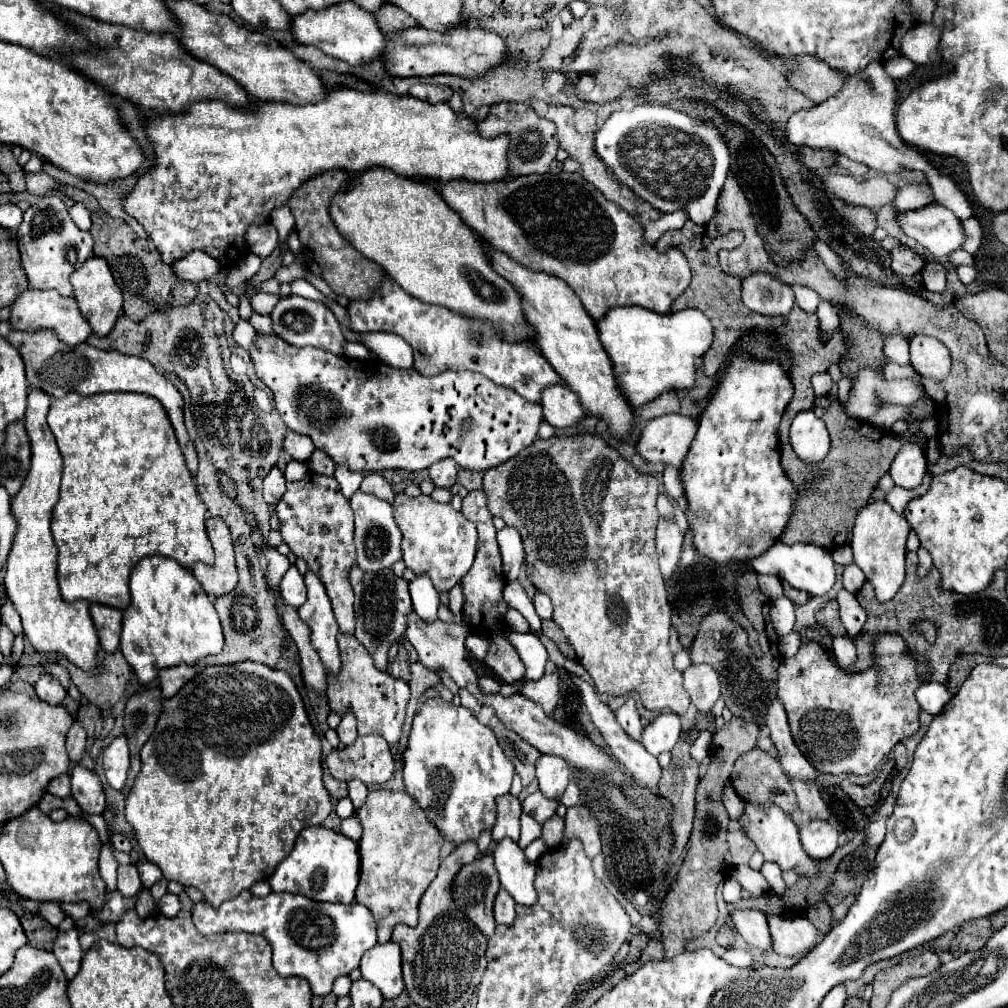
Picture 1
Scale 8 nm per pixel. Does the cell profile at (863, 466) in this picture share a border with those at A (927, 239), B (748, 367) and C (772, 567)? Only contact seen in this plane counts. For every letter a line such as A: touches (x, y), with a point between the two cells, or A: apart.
A: apart
B: touches (795, 488)
C: touches (805, 542)

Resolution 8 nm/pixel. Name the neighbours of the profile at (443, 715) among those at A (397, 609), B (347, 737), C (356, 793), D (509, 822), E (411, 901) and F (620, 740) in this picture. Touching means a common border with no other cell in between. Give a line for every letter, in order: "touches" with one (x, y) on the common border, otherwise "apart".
A: apart
B: apart
C: apart
D: touches (495, 809)
E: touches (424, 814)
F: apart

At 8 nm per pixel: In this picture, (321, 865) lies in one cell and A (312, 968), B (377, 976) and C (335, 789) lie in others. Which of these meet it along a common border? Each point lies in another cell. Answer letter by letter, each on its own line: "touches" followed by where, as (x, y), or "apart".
A: touches (312, 899)
B: apart
C: apart

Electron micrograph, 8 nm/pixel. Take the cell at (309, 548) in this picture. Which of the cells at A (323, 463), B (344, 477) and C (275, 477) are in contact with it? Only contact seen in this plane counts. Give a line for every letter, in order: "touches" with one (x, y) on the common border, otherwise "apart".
A: touches (321, 473)
B: touches (340, 488)
C: touches (282, 495)

